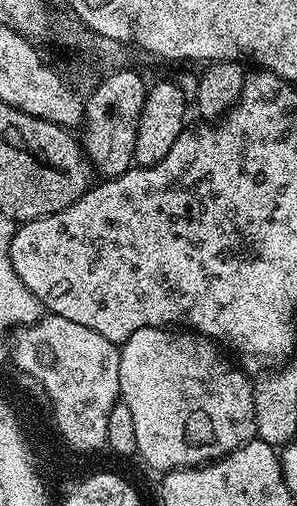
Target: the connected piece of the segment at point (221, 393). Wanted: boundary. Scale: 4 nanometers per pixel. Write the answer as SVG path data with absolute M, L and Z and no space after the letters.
M146 327L137 329L133 337L121 344L119 356L119 394L121 401L129 405L129 413L133 413L137 455L158 473L213 463L256 438L252 380L246 370L238 366L235 368L226 359L228 356L221 350L220 344L186 329Z

